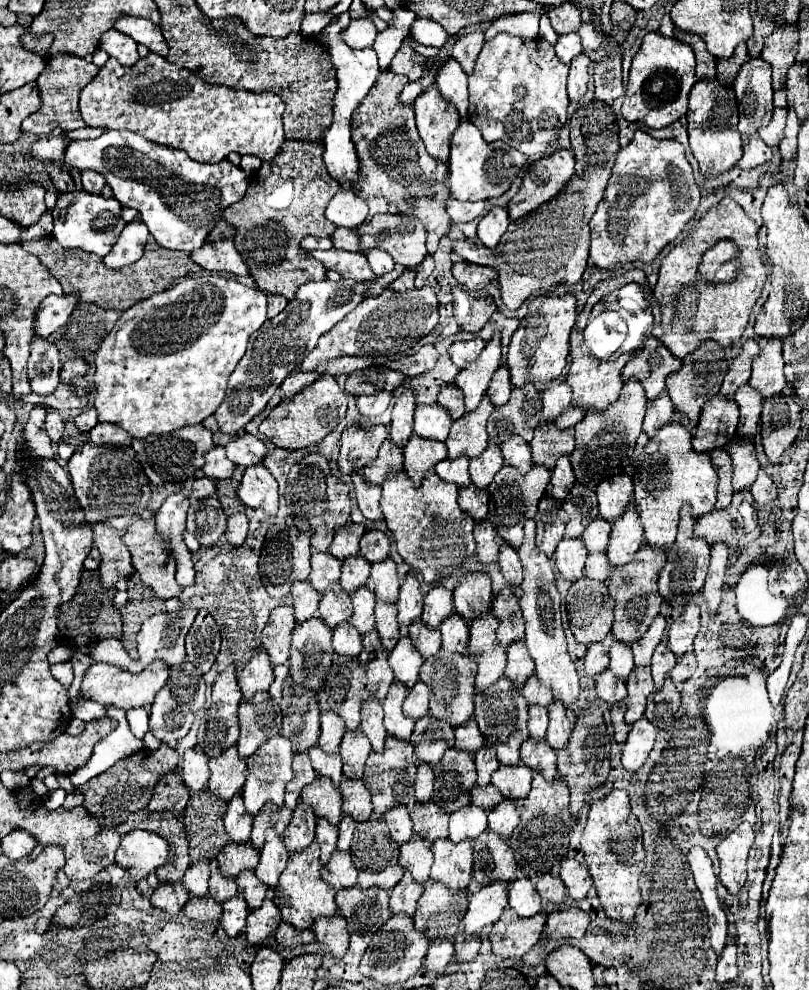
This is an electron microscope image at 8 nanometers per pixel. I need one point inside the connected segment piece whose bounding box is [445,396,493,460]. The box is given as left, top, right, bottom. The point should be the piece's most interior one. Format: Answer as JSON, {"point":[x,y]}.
{"point":[468,437]}

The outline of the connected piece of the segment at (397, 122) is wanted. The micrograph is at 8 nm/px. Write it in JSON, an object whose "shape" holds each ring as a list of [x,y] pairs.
{"shape":[[[381,70],[371,94],[353,114],[353,142],[361,164],[361,196],[381,196],[389,204],[395,204],[399,214],[417,218],[427,230],[427,250],[433,254],[441,236],[451,230],[451,218],[445,210],[445,204],[451,198],[447,186],[449,168],[427,154],[415,128],[413,106],[401,106],[397,102],[397,96],[407,82],[405,76]]]}

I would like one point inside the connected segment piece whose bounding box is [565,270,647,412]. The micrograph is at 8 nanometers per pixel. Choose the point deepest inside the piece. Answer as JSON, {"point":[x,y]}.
{"point":[596,383]}

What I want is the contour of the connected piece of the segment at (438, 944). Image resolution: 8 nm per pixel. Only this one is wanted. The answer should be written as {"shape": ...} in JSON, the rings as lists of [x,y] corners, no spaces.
{"shape":[[[433,940],[429,944],[427,956],[425,956],[425,968],[431,974],[443,974],[447,964],[453,960],[453,942],[449,940]]]}

